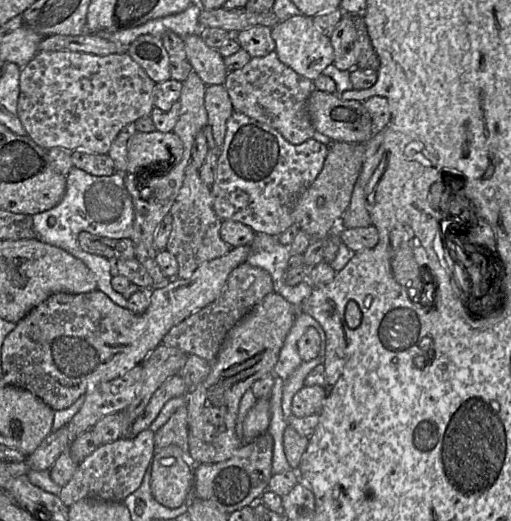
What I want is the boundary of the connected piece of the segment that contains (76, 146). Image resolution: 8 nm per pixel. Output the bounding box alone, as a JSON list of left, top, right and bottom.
[18,51,156,154]

